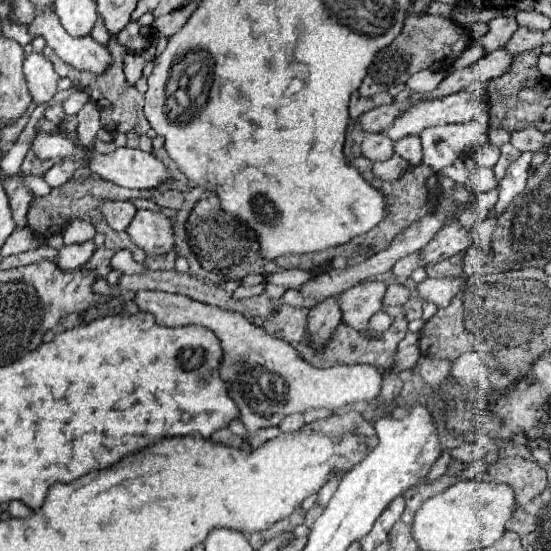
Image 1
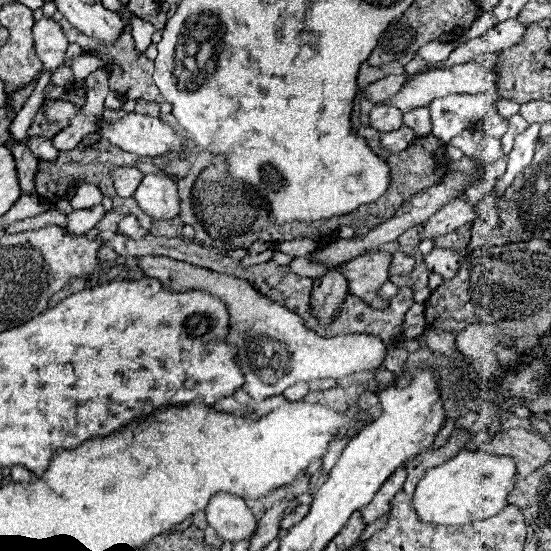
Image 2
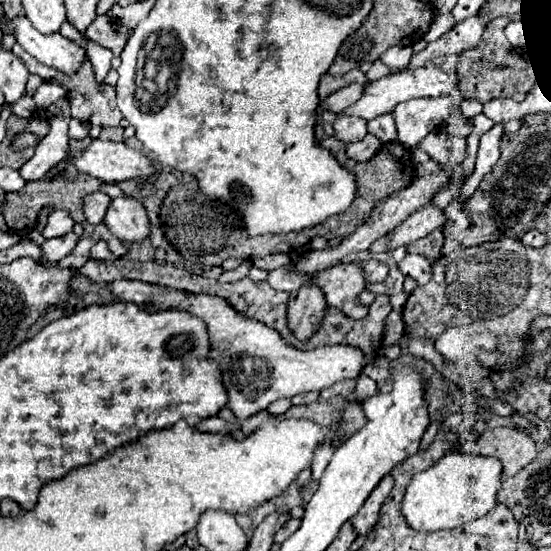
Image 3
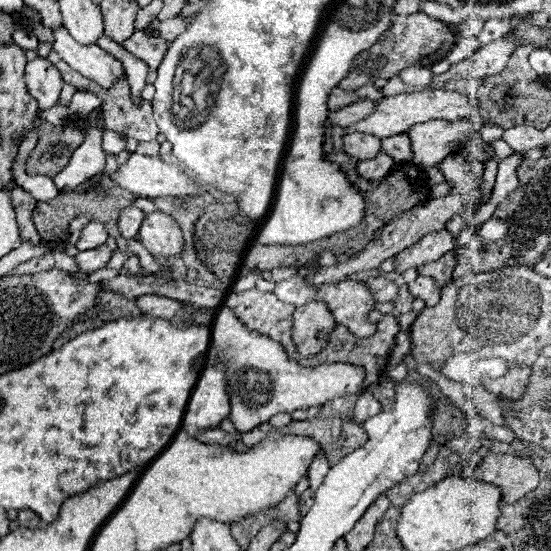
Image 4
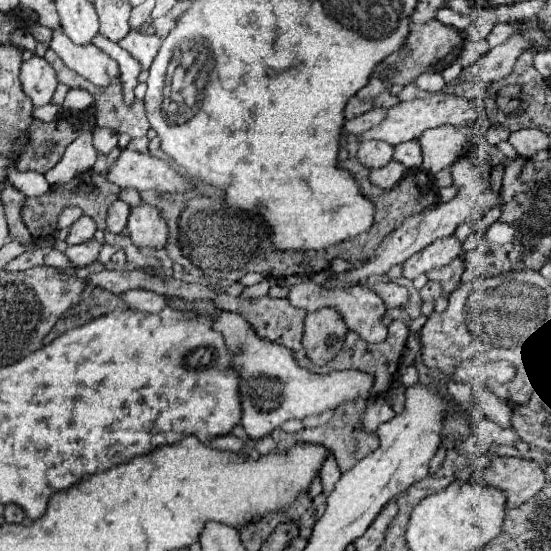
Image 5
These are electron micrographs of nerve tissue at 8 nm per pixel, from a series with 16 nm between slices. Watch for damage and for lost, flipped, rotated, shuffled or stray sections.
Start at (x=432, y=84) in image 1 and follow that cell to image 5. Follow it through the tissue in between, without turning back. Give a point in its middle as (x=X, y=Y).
(x=433, y=82)

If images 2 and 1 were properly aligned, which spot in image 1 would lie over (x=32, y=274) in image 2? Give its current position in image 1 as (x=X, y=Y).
(x=26, y=310)

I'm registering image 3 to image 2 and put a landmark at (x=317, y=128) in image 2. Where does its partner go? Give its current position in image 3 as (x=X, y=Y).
(x=282, y=141)

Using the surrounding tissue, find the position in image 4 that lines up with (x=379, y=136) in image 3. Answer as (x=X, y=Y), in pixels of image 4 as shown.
(x=393, y=155)

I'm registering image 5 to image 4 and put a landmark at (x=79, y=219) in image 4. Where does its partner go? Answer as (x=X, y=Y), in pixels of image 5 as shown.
(x=68, y=214)

